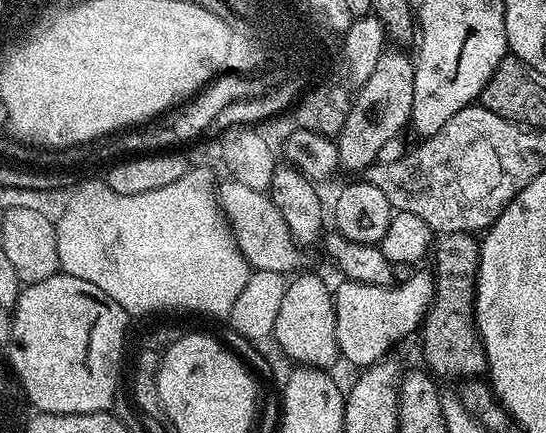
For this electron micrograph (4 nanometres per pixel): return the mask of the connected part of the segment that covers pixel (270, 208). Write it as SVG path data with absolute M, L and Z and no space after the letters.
M228 178L218 188L220 211L224 213L232 230L232 237L240 247L240 253L248 260L249 269L261 272L270 270L281 274L292 274L300 264L301 245L290 234L290 226L286 226L286 218L274 206L271 195L267 191L259 192L250 186L242 186L242 182Z

